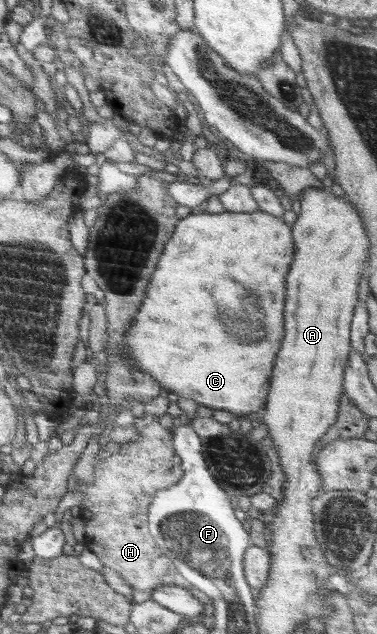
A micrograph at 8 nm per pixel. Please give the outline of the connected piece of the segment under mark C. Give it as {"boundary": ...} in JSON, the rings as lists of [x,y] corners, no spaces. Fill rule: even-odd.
{"boundary":[[[224,212],[220,214],[191,214],[180,220],[177,225],[174,238],[170,238],[170,246],[166,246],[166,252],[162,253],[157,268],[147,286],[147,296],[143,300],[139,313],[135,316],[126,336],[122,339],[127,353],[142,372],[151,374],[162,387],[176,393],[180,398],[191,398],[198,404],[208,406],[210,409],[227,410],[239,418],[247,417],[249,413],[262,411],[267,402],[268,390],[270,390],[270,378],[272,368],[276,360],[276,352],[280,350],[282,338],[284,338],[284,298],[286,298],[286,274],[290,270],[290,264],[294,260],[294,244],[292,244],[292,232],[286,222],[280,217],[264,212],[253,213]]]}

